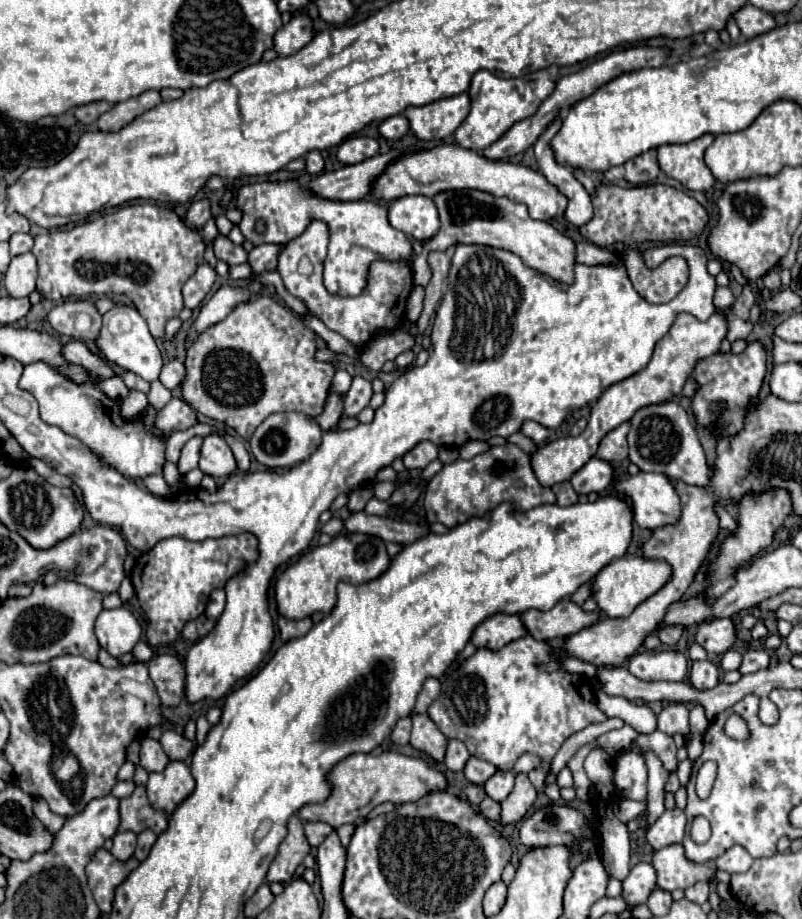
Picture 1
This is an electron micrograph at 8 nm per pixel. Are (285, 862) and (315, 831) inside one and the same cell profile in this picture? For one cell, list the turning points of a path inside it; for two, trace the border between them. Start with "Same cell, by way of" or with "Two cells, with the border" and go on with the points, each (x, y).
Two cells, with the border (304, 821), (304, 833), (313, 851)

